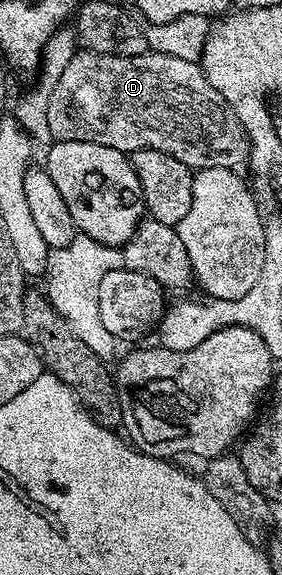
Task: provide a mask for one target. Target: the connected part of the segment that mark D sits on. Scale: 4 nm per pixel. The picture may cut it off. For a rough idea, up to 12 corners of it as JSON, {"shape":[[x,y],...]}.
{"shape":[[85,49],[48,97],[51,140],[247,162],[197,62]]}

